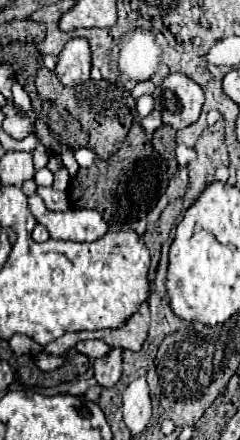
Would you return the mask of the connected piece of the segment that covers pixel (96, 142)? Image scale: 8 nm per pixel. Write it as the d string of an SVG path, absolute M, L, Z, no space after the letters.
M42 67L36 75L36 91L44 101L50 101L50 103L66 109L72 117L76 117L82 123L82 129L90 137L88 149L92 149L96 153L96 157L100 157L100 159L112 157L114 151L118 151L118 147L124 143L124 139L132 127L134 113L136 113L136 101L134 101L132 93L118 83L110 83L104 79L102 81L88 79L86 83L66 87L56 79L54 71L48 71Z

